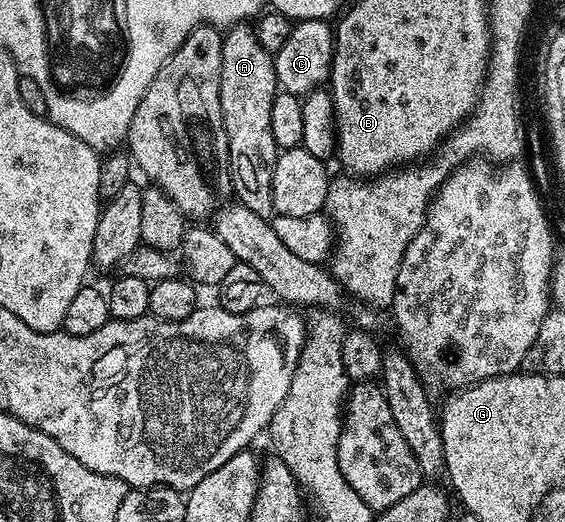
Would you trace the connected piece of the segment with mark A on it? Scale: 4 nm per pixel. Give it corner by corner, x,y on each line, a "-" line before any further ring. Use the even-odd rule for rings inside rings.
235,25
223,33
220,101
222,122
228,135
228,164
232,168
232,191
246,210
268,218
273,215
274,166
278,149
270,134
270,109
278,91
276,61
258,42
255,27

